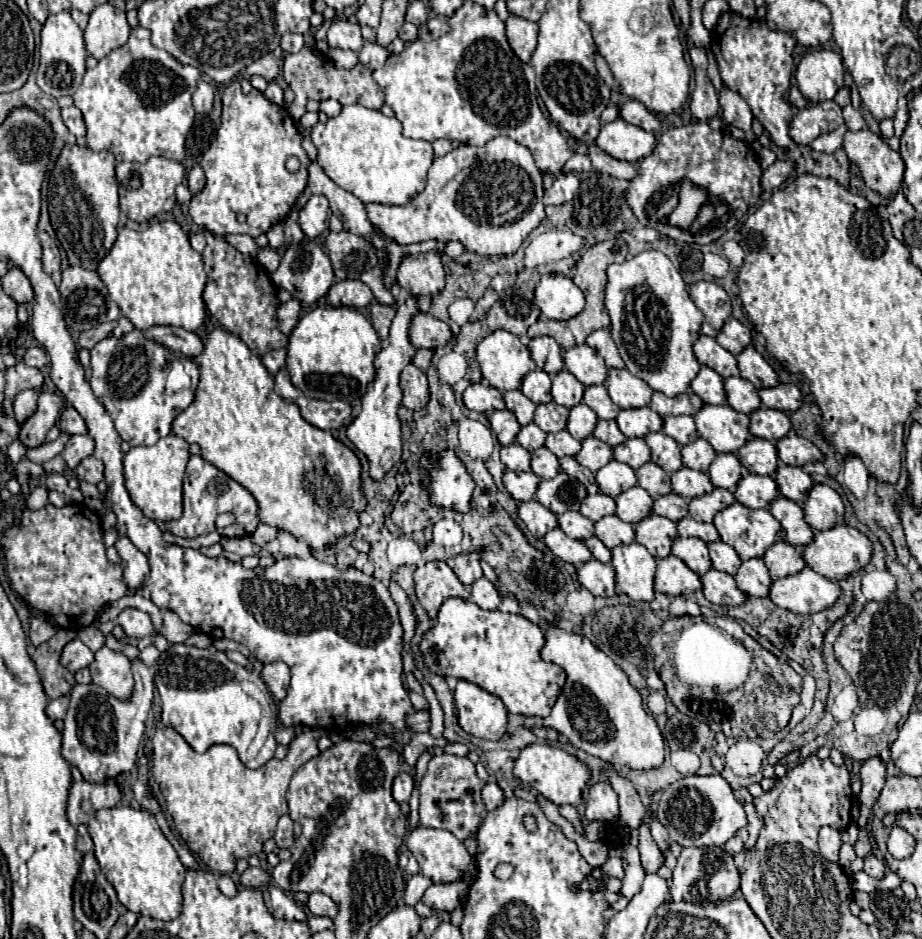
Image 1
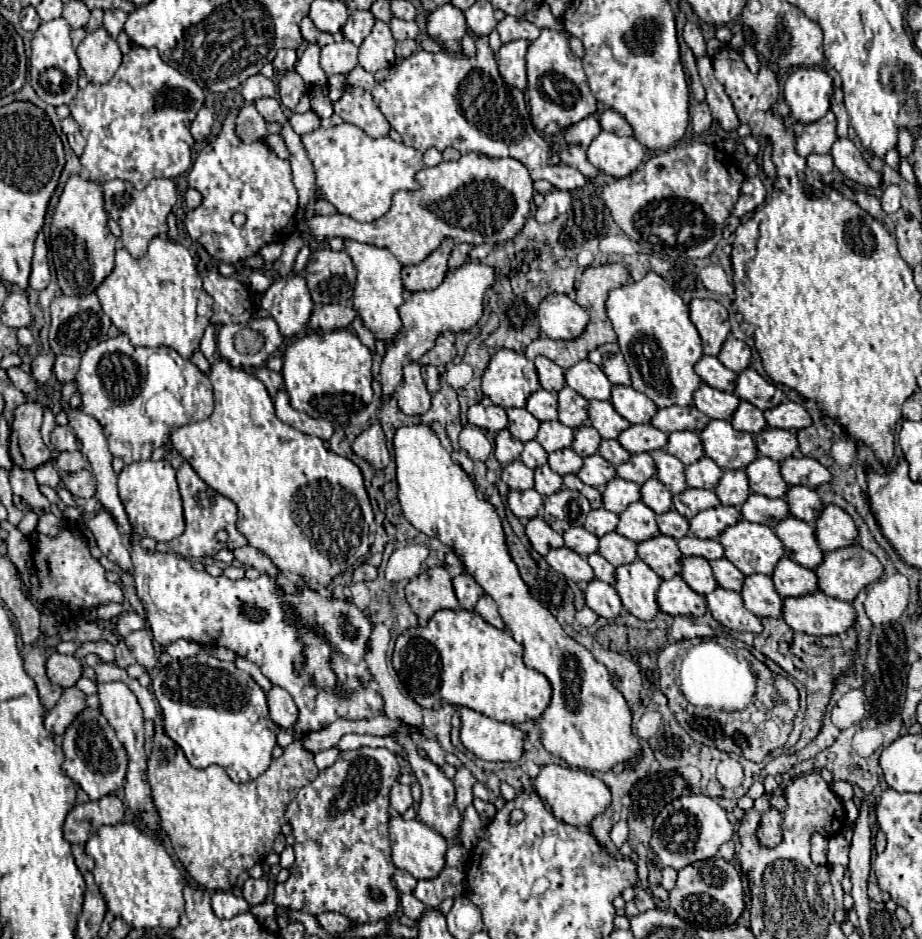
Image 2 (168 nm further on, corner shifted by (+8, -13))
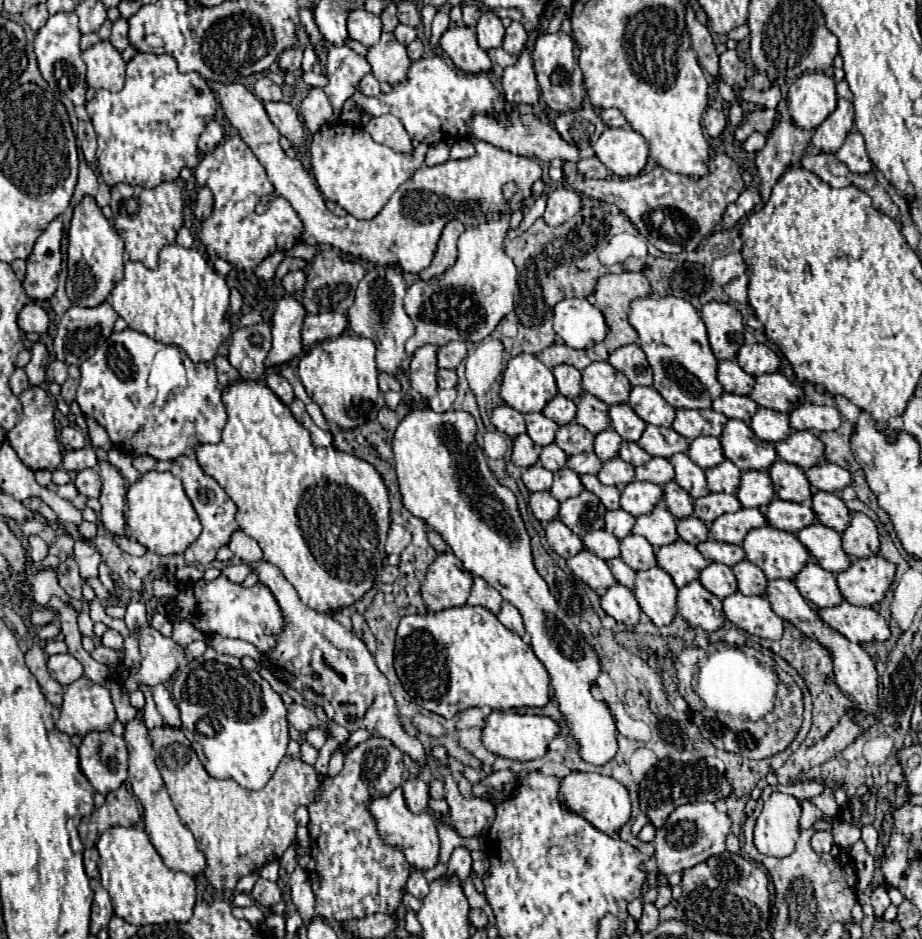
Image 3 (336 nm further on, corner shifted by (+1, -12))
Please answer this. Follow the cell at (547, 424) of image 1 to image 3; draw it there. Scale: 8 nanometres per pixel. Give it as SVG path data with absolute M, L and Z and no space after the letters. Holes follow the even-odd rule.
M575 422L559 426L559 430L555 434L555 444L567 456L583 454L583 452L593 452L593 440L595 440L595 436L587 428L579 426Z

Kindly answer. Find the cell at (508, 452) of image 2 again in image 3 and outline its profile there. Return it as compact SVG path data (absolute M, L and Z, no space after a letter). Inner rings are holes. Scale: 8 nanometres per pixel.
M519 434L515 440L513 440L513 452L511 452L511 462L519 468L529 468L533 466L537 460L539 460L539 454L541 454L541 446L537 446L535 450L535 444L533 440L527 436L527 434Z

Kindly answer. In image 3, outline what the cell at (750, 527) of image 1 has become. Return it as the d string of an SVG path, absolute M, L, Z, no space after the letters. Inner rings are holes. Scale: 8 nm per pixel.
M769 524L749 530L741 548L745 550L745 558L759 566L769 580L791 580L809 560L807 548L795 534L777 530Z

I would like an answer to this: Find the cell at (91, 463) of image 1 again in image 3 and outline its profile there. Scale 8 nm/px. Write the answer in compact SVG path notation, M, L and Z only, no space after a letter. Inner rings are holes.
M95 468L77 472L75 486L77 486L77 490L83 496L87 496L87 498L99 498L99 492L101 492L101 476L99 476L99 472Z

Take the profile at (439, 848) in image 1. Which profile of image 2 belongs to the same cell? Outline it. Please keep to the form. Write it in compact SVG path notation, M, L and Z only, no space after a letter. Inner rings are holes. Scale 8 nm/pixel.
M402 815L390 817L388 827L392 841L392 861L398 869L412 873L416 879L432 879L436 877L436 873L440 873L440 869L444 869L444 853L448 845L440 833L436 833L432 827L418 819L406 821Z

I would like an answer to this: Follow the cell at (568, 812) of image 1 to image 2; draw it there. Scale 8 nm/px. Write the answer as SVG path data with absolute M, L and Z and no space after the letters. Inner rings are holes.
M634 886L634 891L636 894L635 903L640 913L652 910L656 907L651 894L648 895L643 888Z

